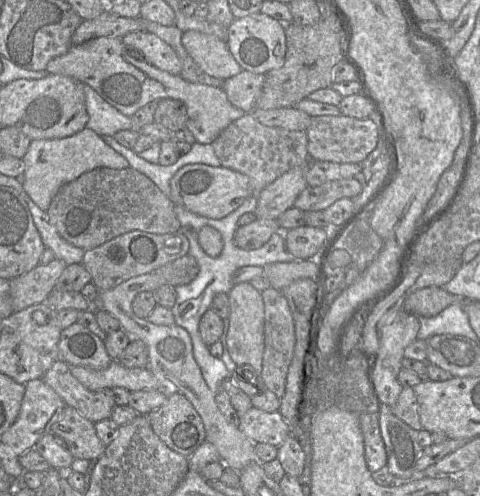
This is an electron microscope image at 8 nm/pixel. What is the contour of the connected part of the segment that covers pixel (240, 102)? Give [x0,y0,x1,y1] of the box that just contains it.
[222,70,264,113]

